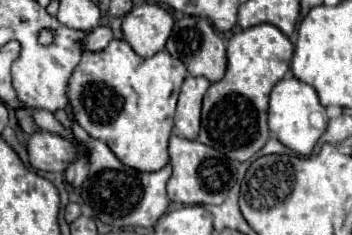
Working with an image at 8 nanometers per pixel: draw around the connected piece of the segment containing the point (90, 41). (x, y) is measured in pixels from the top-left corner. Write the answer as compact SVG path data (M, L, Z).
M98 26L84 38L84 50L102 50L108 46L108 42L114 38L114 32L110 26Z

